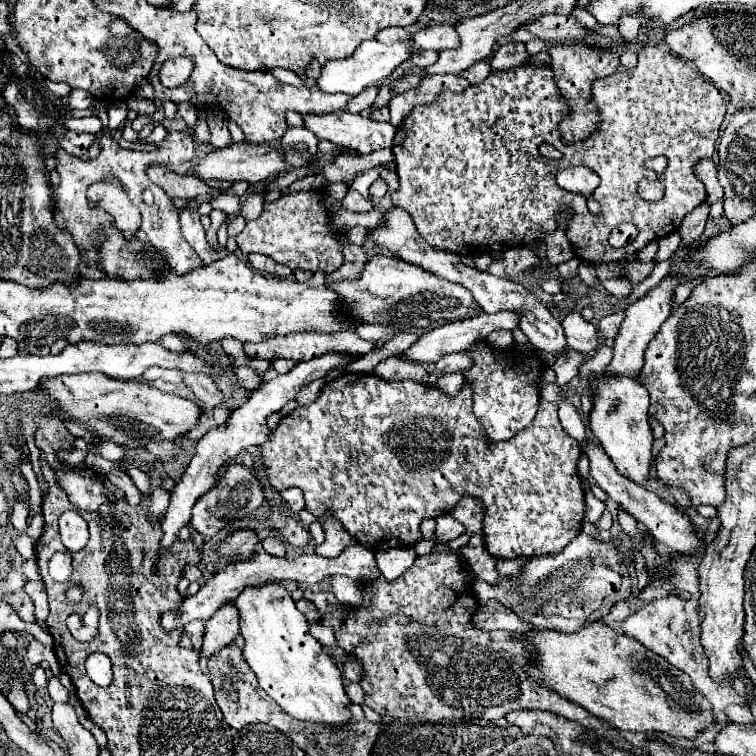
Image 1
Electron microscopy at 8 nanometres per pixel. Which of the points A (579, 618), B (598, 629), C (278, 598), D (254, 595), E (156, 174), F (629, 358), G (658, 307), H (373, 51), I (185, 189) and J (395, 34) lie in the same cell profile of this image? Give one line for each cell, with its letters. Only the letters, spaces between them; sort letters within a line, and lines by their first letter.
A
B
C D
E I
F G
H
J

